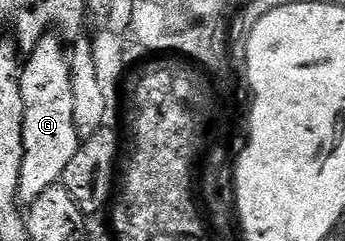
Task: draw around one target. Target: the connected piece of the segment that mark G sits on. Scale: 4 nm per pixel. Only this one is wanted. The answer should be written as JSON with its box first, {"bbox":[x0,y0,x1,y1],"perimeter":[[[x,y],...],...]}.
{"bbox":[18,34,81,202],"perimeter":[[[55,34],[43,36],[21,64],[19,81],[25,102],[25,122],[18,197],[23,202],[35,200],[37,194],[45,194],[45,190],[62,181],[65,166],[73,162],[73,154],[77,154],[81,143],[77,126],[73,126],[71,62],[62,42]]]}

